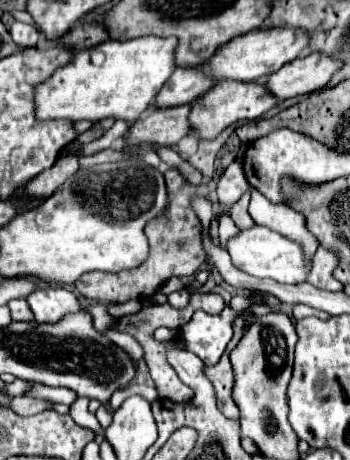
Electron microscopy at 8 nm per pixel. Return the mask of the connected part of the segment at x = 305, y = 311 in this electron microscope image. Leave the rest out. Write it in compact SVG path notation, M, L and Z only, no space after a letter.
M296 303L294 307L292 307L292 315L294 315L294 319L296 321L300 321L300 319L306 319L306 317L318 317L318 319L328 319L328 315L324 313L324 311L318 311L318 309L312 309L312 307L308 307L308 305L300 305L300 303Z

